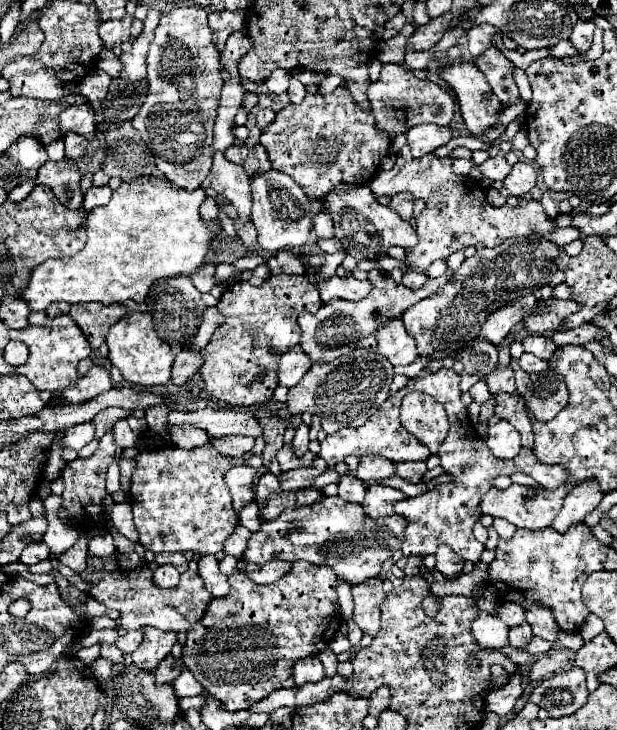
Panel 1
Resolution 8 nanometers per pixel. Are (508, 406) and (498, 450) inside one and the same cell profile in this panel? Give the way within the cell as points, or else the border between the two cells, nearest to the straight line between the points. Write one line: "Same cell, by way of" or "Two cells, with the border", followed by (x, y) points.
Two cells, with the border (501, 419), (507, 419), (509, 420), (509, 422), (511, 422), (511, 424), (514, 424), (514, 427), (519, 431), (519, 434), (521, 434), (522, 447)

